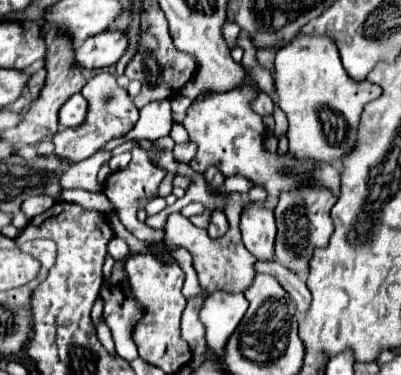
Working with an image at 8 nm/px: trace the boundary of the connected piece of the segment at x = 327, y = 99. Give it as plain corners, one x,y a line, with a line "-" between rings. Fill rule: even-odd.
297,37
275,57
275,93
289,119
289,151
323,163
341,161
357,145
357,125
363,107
381,95
381,87
355,81
341,65
337,45
327,37

